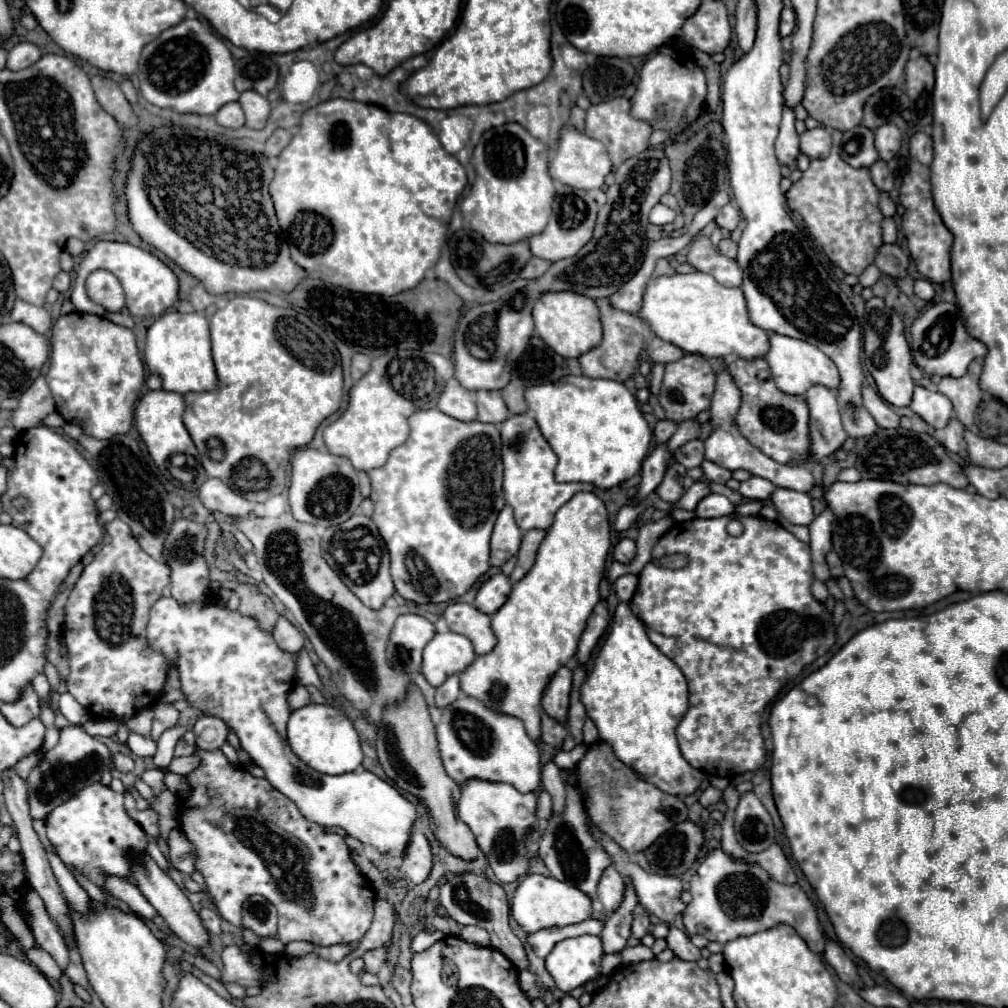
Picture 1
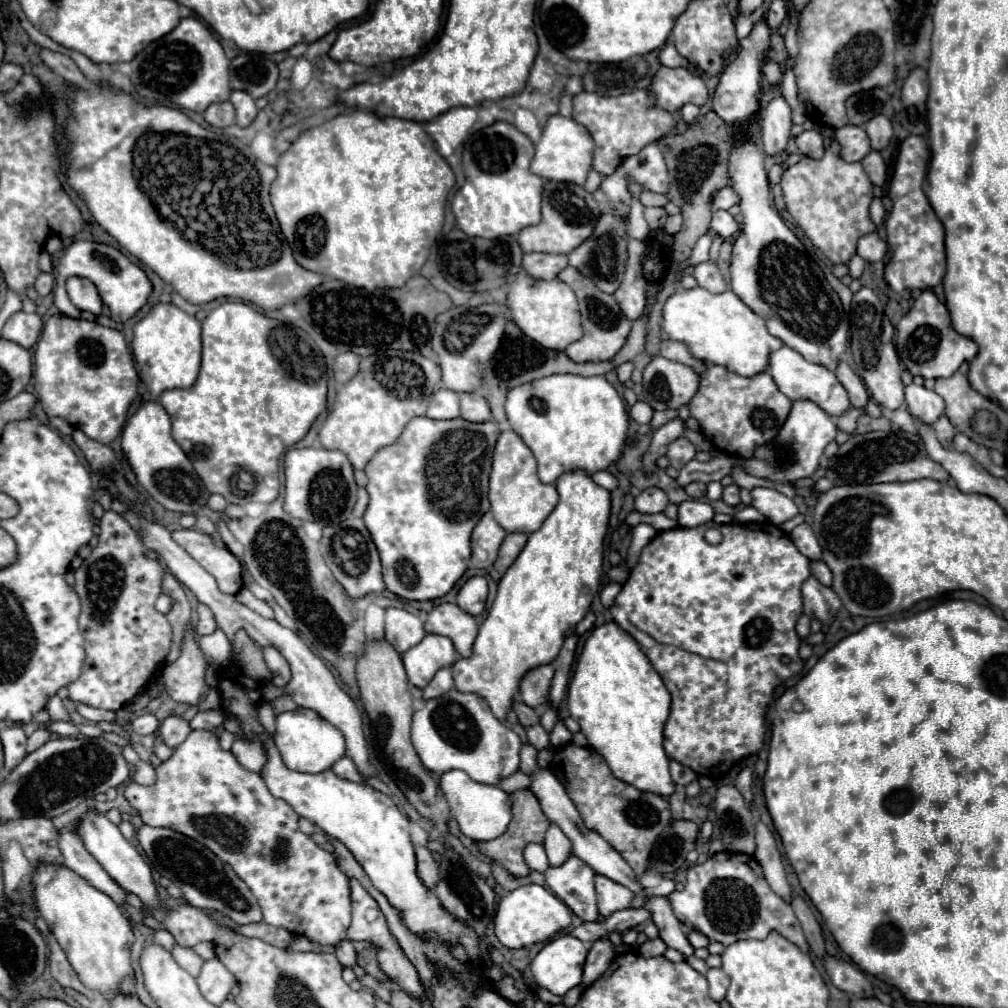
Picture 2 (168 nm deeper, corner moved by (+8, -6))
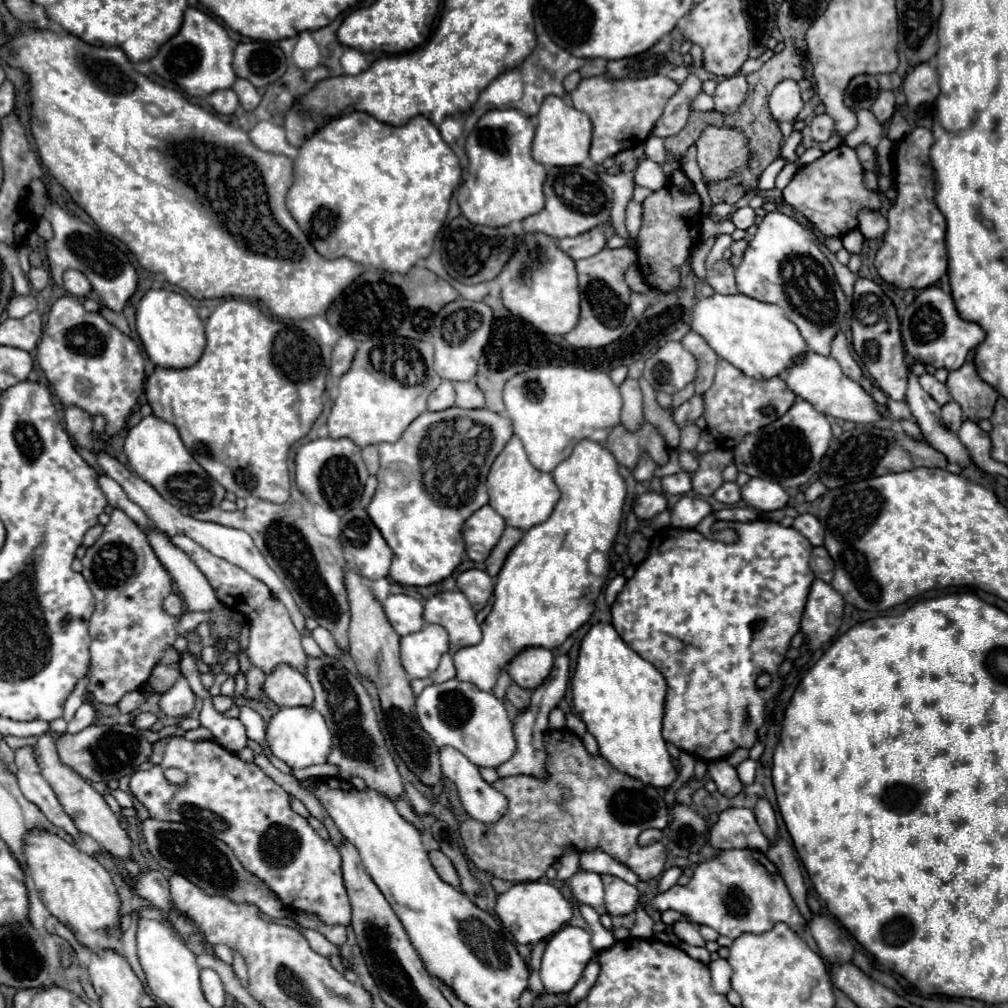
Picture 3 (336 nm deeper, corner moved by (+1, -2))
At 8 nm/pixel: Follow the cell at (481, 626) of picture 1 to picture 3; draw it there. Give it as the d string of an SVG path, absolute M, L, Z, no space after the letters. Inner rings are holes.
M439 592L425 602L423 620L439 624L447 630L453 648L473 646L481 640L481 628L475 620L475 610L463 592Z

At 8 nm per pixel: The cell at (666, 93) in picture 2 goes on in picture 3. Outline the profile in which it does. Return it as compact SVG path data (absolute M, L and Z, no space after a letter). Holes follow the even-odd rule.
M739 72L739 74L719 82L719 86L713 94L715 110L719 110L723 114L731 114L745 102L745 98L747 98L747 80L745 80L745 72Z

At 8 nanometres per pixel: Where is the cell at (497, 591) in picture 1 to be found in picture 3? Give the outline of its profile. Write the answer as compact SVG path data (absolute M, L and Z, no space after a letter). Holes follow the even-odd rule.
M471 568L457 576L457 588L467 596L473 610L481 610L493 594L493 578L485 570Z

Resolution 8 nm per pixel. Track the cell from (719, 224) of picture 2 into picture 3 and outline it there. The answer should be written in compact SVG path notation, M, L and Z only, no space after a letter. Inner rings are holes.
M745 206L745 208L737 208L733 214L731 214L731 220L733 220L733 224L737 226L737 228L751 228L753 224L755 224L755 210L753 208L749 208L749 206Z

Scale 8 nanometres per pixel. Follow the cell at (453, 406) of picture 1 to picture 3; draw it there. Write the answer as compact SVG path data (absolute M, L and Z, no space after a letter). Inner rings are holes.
M443 380L429 396L427 400L427 410L429 412L439 412L439 410L447 410L455 406L455 390L453 390L453 382Z

